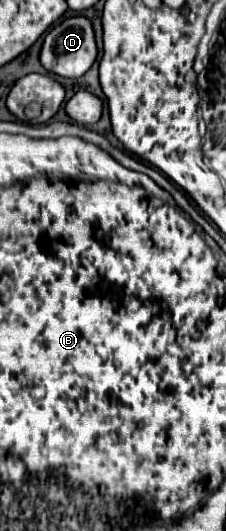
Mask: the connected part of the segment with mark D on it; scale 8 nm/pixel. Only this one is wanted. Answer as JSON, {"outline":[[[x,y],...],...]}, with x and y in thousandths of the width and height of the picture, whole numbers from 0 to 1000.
{"outline":[[[305,32],[288,40],[270,40],[261,47],[243,47],[190,73],[190,89],[173,100],[173,115],[181,122],[217,134],[243,137],[261,145],[288,149],[341,149],[358,141],[385,137],[385,130],[412,122],[429,107],[429,85],[420,85],[420,66],[412,66],[412,51],[403,40],[376,32]]]}

